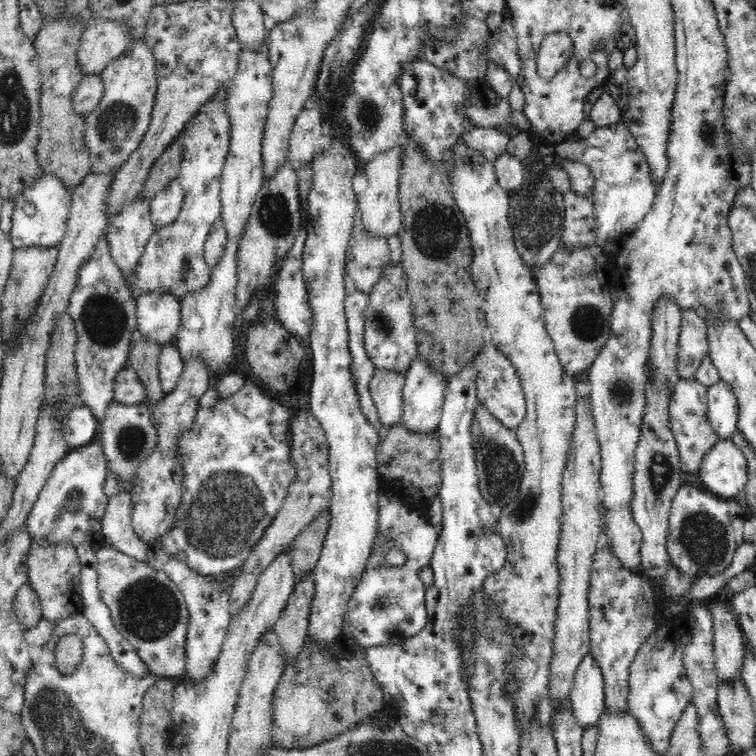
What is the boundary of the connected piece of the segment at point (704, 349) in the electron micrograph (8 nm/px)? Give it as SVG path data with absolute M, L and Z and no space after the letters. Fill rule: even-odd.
M684 309L676 360L676 372L680 379L696 381L695 372L708 352L707 322L694 310Z

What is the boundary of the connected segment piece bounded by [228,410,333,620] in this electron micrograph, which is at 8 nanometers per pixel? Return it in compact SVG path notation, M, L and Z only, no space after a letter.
M300 410L290 420L289 432L291 432L290 444L292 464L297 468L297 476L288 488L288 494L284 498L282 508L278 510L276 519L266 529L262 538L250 551L246 560L242 563L242 569L237 578L228 588L230 597L230 618L234 620L238 612L250 602L252 592L256 588L262 571L282 552L292 544L293 540L304 530L310 522L314 521L320 512L330 506L332 487L329 473L329 446L324 434L324 429L310 412Z

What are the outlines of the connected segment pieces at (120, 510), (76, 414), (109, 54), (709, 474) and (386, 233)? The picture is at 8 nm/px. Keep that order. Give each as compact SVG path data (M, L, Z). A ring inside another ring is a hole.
M118 493L109 497L102 520L104 546L147 562L148 543L133 531L132 513L133 500L130 493Z
M77 404L67 414L63 428L64 440L68 446L84 446L97 439L99 422L91 410Z
M92 17L88 20L79 45L77 59L80 71L84 75L99 75L108 63L116 60L128 48L128 44L131 44L132 40L132 33L130 33L128 25L124 25L116 20Z
M729 438L722 439L704 455L697 472L706 490L722 499L733 499L746 488L748 463Z
M401 145L376 155L365 164L364 173L368 187L358 196L364 230L372 236L388 239L401 229L402 213L399 203L399 168L401 167Z

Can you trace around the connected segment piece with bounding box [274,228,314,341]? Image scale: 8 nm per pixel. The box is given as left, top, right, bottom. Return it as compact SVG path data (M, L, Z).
M301 228L296 233L296 242L292 246L292 250L288 252L288 258L284 260L282 268L278 273L278 280L274 290L276 299L276 320L280 322L288 332L292 333L298 340L308 340L311 333L312 320L314 320L314 313L312 313L312 305L308 300L308 291L306 291L306 283L304 283L303 256L306 244L306 232Z

